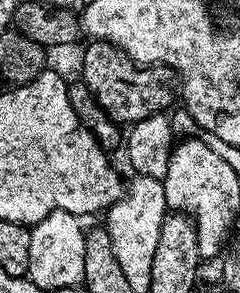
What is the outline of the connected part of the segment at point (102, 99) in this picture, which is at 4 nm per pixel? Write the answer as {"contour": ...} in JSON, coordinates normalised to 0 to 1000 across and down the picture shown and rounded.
{"contour":[[[388,137],[338,191],[333,283],[379,307],[379,321],[429,362],[429,375],[508,430],[550,430],[654,386],[683,386],[700,355],[729,341],[729,300],[688,287],[725,270],[717,232],[592,225],[563,215],[525,177],[438,137]]]}

